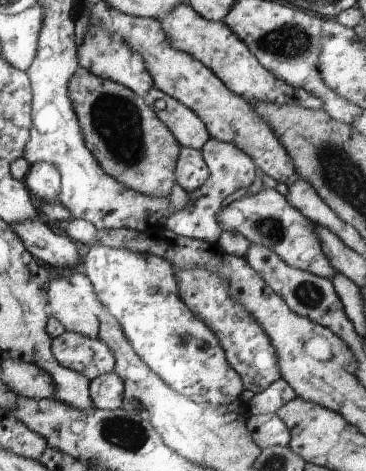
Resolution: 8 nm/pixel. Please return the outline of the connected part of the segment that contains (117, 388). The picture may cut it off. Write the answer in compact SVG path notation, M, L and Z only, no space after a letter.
M115 373L99 375L89 383L90 397L98 409L114 411L122 408L124 382Z

